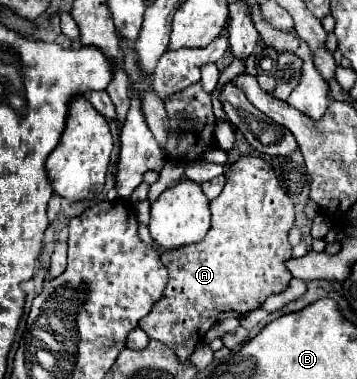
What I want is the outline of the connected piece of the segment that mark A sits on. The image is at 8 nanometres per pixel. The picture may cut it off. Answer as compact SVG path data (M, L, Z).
M242 157L234 165L230 165L224 177L226 185L222 193L214 201L210 201L212 225L206 237L200 243L160 255L160 261L170 273L170 281L164 289L164 297L144 319L140 319L138 325L150 339L168 345L180 361L186 361L194 353L194 349L202 343L202 337L214 323L228 317L242 317L244 313L258 309L264 299L274 293L282 293L292 279L284 263L290 259L292 253L288 231L294 225L294 203L282 191L276 173L266 161L258 157Z

